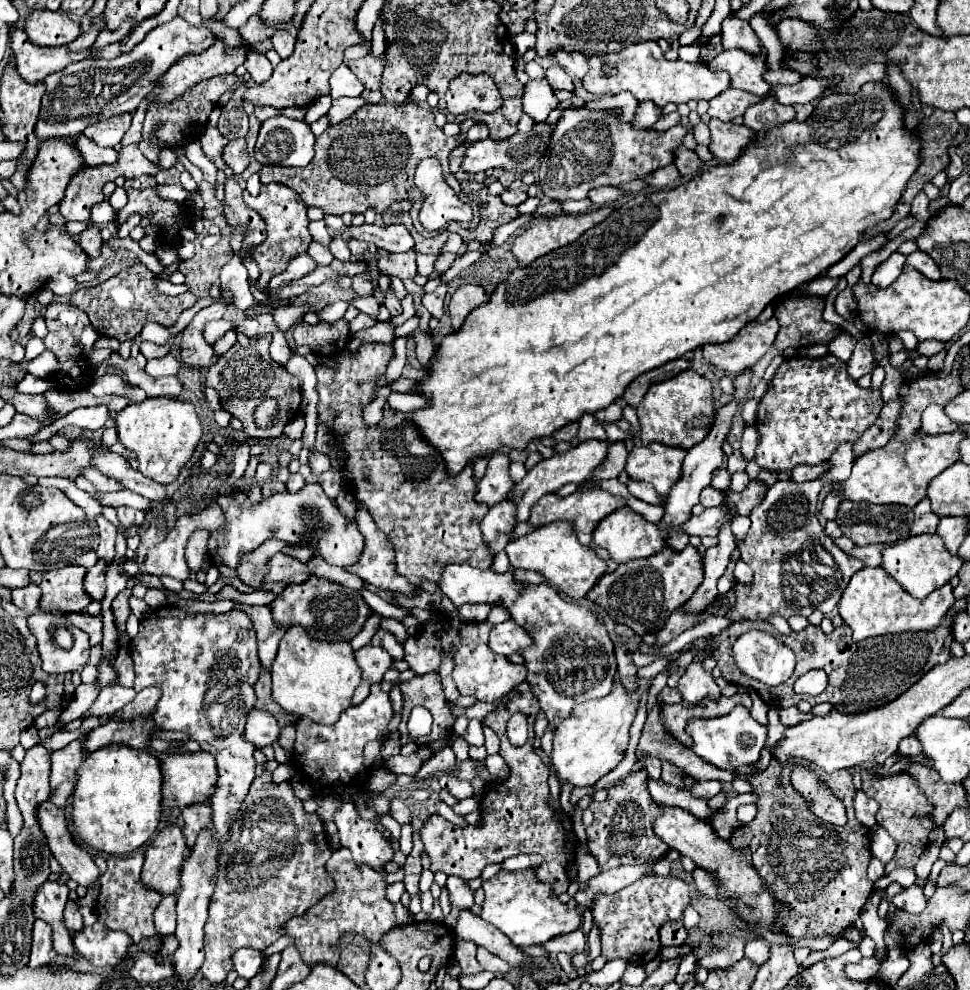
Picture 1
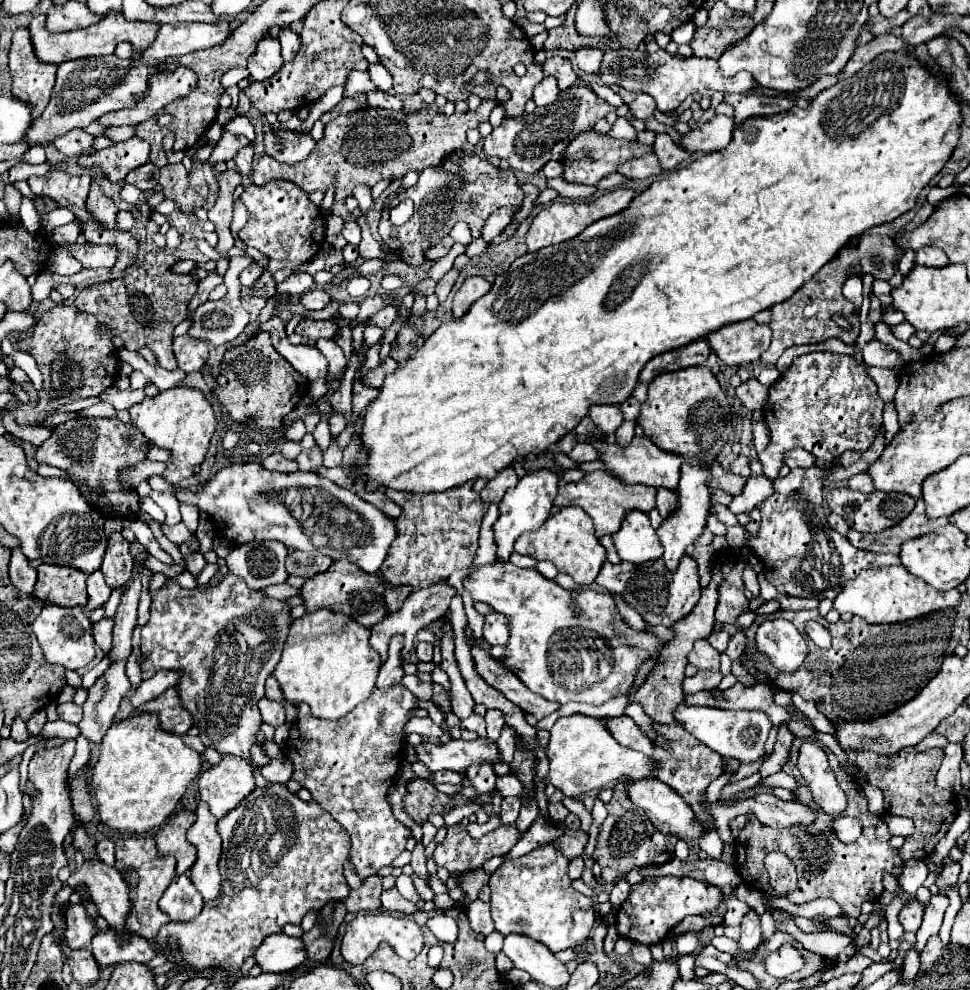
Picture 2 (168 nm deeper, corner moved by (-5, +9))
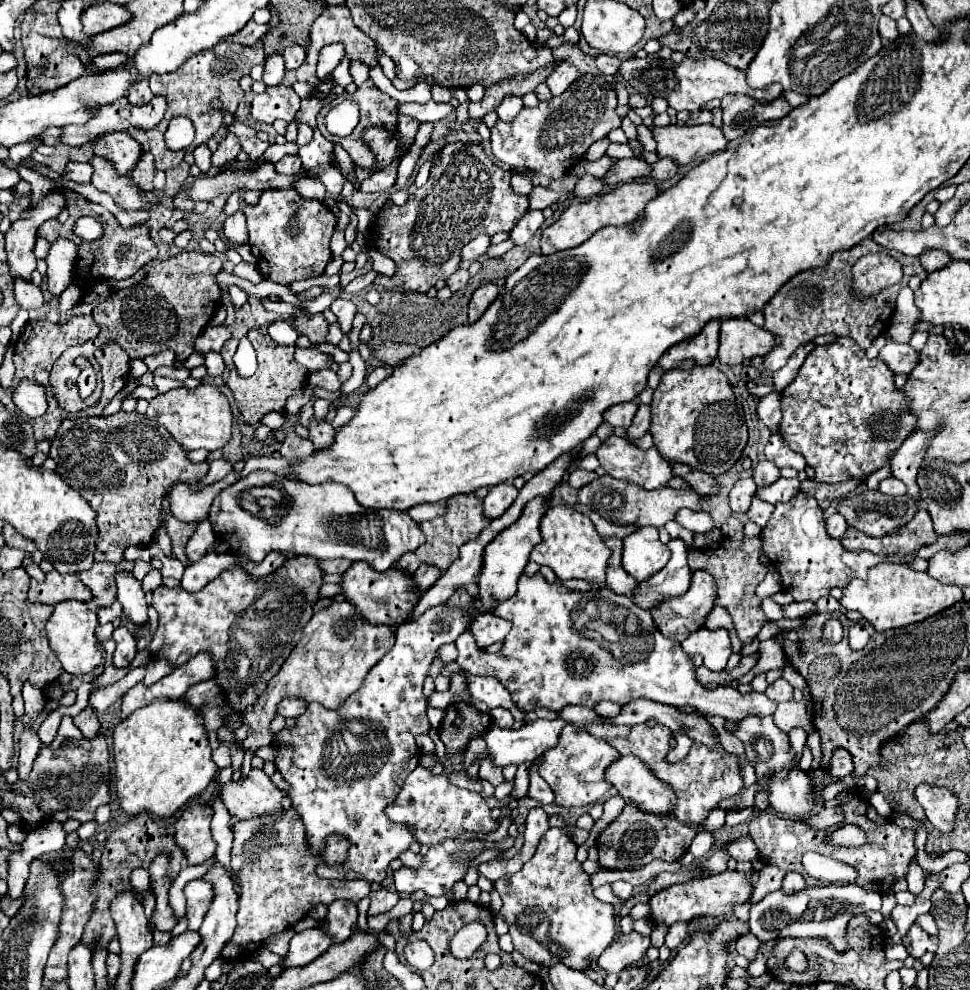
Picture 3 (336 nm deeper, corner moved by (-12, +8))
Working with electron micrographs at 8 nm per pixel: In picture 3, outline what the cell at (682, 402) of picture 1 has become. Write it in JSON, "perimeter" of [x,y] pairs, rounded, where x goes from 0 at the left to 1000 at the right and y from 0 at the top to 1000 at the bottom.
{"perimeter":[[[738,370],[713,374],[689,374],[672,402],[670,438],[674,451],[691,467],[703,467],[736,481],[748,477],[769,451],[771,436],[767,416],[759,406],[751,382]]]}

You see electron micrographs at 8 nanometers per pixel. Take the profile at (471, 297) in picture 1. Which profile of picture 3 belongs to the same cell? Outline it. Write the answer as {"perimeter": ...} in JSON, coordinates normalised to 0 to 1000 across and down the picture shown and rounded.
{"perimeter":[[[497,287],[493,293],[489,293],[482,305],[482,325],[491,325],[499,317],[499,313],[509,305],[511,299],[513,299],[511,287]]]}

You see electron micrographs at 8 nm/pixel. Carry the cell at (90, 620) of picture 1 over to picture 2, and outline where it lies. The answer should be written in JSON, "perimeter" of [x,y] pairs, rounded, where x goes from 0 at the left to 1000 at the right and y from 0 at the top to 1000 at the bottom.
{"perimeter":[[[104,625],[102,629],[96,631],[96,643],[98,643],[98,649],[104,654],[106,660],[112,660],[114,658],[114,652],[116,652],[116,625]]]}

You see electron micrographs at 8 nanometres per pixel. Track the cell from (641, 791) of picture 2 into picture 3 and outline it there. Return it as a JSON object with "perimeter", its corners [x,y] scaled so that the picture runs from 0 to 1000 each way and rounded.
{"perimeter":[[[641,764],[625,778],[625,788],[635,794],[637,802],[662,816],[662,820],[672,820],[676,824],[691,824],[695,818],[695,800],[685,790],[678,788],[670,776],[656,764]]]}

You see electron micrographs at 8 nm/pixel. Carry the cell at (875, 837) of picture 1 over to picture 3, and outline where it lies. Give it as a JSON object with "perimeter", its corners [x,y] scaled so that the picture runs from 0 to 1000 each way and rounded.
{"perimeter":[[[942,931],[942,933],[938,935],[938,939],[936,939],[936,943],[930,947],[930,952],[932,952],[932,956],[936,958],[936,964],[940,964],[940,966],[944,966],[944,968],[948,968],[948,966],[955,964],[955,962],[965,960],[965,954],[963,954],[963,952],[959,949],[959,945],[948,937],[946,931]]]}

